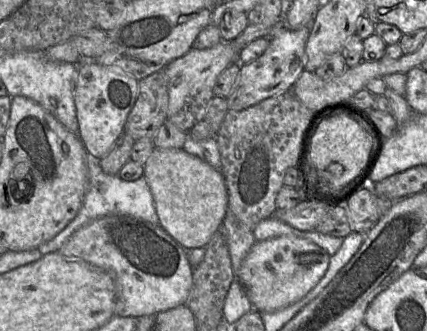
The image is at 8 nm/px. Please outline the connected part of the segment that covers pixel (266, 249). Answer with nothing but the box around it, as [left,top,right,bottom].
[238,236,330,312]

